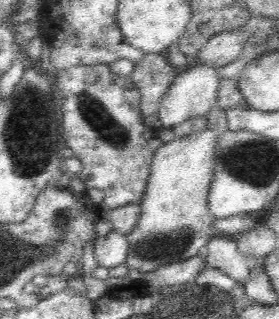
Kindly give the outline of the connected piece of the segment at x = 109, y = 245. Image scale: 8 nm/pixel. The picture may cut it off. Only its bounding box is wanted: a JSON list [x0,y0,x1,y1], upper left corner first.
[92,230,129,269]

